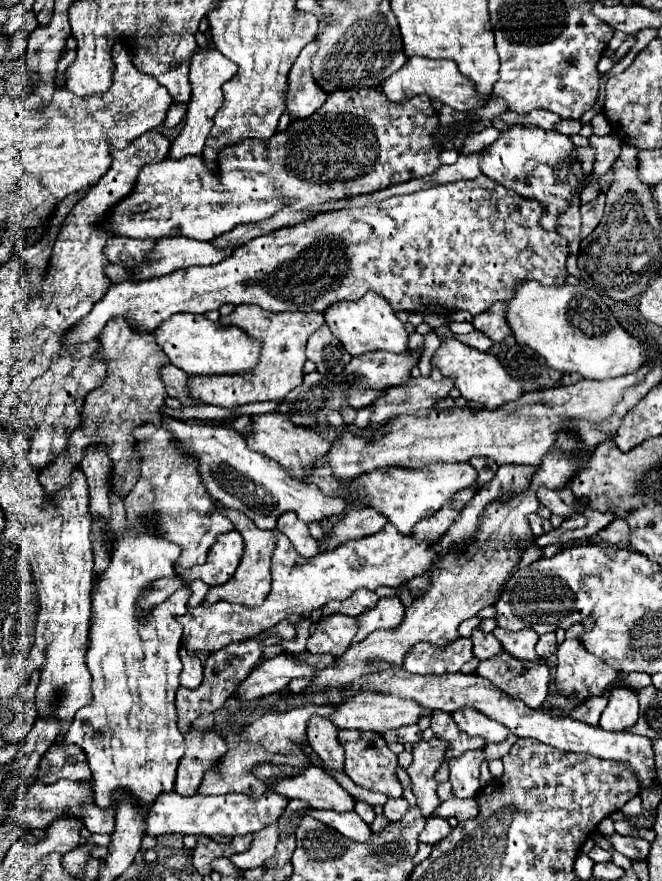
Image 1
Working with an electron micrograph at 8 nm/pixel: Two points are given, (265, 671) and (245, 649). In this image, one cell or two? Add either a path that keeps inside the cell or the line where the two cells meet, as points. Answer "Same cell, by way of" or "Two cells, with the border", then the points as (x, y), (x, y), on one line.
Two cells, with the border (235, 695), (236, 688), (239, 688), (239, 685), (248, 677), (248, 674), (263, 659)

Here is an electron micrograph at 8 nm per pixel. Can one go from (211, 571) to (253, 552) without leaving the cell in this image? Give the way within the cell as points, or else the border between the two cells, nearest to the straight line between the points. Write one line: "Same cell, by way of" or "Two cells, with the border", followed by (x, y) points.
Two cells, with the border (210, 587), (228, 582), (234, 576), (236, 568), (239, 566), (238, 561), (243, 554), (244, 543), (239, 531), (234, 530)

